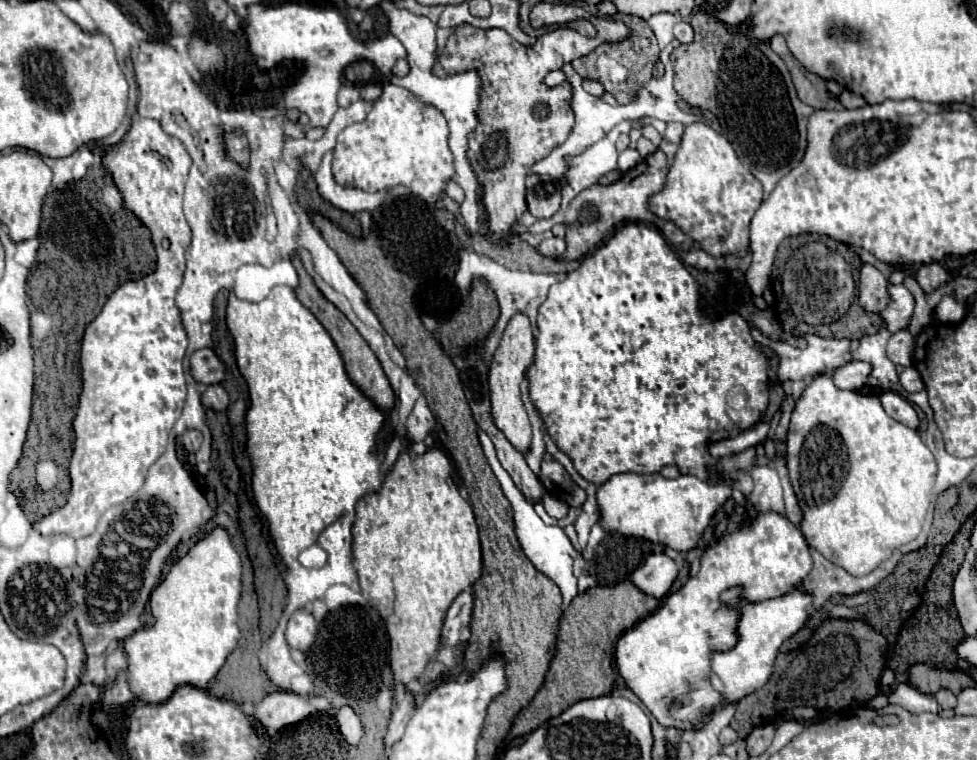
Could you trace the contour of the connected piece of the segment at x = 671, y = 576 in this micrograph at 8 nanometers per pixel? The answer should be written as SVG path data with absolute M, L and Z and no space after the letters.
M651 554L645 564L631 574L631 582L657 600L661 600L669 592L675 578L677 566L667 554Z

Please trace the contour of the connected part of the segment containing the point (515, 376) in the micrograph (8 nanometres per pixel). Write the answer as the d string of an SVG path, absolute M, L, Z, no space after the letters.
M517 314L509 326L505 328L505 334L501 338L499 350L493 358L491 370L489 370L489 388L491 388L491 406L493 406L493 420L495 426L505 434L505 438L521 452L529 452L529 444L531 444L531 424L529 424L529 416L527 410L521 402L521 390L519 384L525 378L527 368L533 364L533 352L535 352L535 344L533 344L533 330L531 324L527 320L527 316Z

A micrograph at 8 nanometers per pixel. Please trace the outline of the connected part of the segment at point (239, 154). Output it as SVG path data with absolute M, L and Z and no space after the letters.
M231 130L223 134L225 140L225 152L231 160L235 160L239 166L247 168L249 166L249 144L247 138L241 130Z

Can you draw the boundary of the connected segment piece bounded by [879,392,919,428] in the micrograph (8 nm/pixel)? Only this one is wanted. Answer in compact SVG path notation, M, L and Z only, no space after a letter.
M883 392L879 400L881 400L885 412L893 420L897 420L897 422L901 422L901 424L905 424L909 428L917 428L919 426L919 418L917 418L915 408L905 398L901 398L897 392Z

